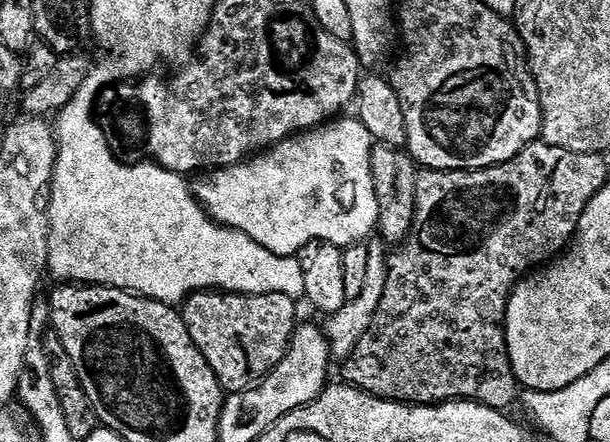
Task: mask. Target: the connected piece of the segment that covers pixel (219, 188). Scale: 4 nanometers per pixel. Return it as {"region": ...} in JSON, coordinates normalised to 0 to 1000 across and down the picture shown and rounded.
{"region":[[[552,265],[536,278],[528,278],[523,287],[515,287],[510,296],[495,296],[466,314],[461,324],[452,324],[438,342],[430,342],[407,360],[398,369],[389,369],[384,378],[357,378],[344,385],[341,391],[331,394],[330,405],[320,414],[320,439],[323,457],[343,480],[343,489],[366,514],[384,514],[387,523],[395,523],[405,536],[411,536],[411,545],[418,545],[425,554],[431,554],[431,563],[438,563],[452,577],[479,577],[485,579],[507,550],[546,550],[551,559],[561,563],[577,559],[582,550],[603,543],[603,532],[613,529],[618,514],[618,493],[621,491],[621,455],[618,452],[618,430],[615,428],[615,410],[611,407],[611,337],[615,330],[613,310],[592,278],[590,267],[566,269],[567,265]]]}

